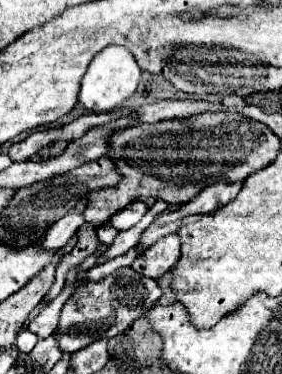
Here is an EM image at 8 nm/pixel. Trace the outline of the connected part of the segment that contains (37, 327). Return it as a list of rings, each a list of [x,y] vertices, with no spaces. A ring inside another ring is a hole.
[[[73,283],[73,285],[69,285],[69,287],[65,287],[65,289],[59,293],[59,297],[57,297],[57,299],[53,299],[47,307],[43,307],[43,309],[41,309],[41,311],[39,311],[39,315],[29,323],[29,331],[37,333],[37,335],[39,335],[39,339],[45,339],[45,337],[53,335],[53,333],[57,331],[57,325],[59,325],[61,309],[63,309],[65,301],[69,299],[69,295],[71,295],[73,287],[75,287],[75,283]]]

